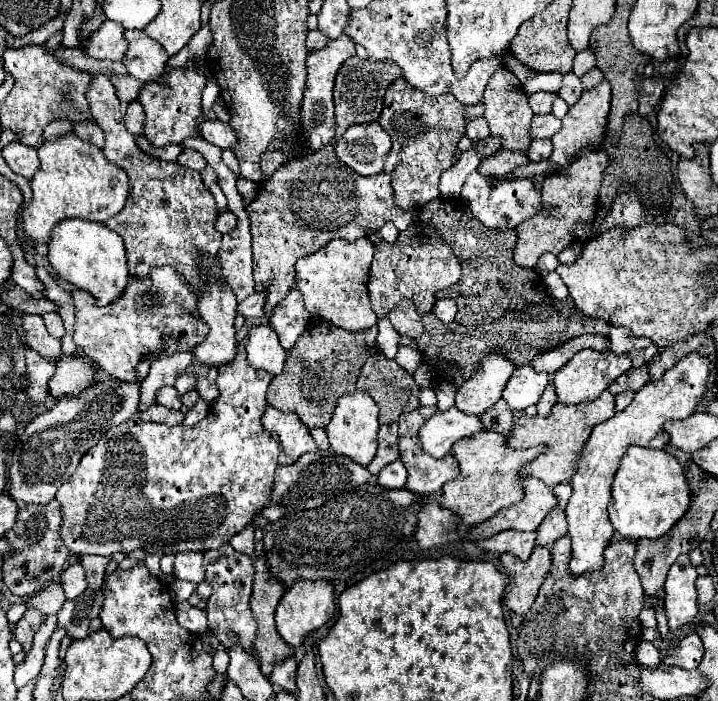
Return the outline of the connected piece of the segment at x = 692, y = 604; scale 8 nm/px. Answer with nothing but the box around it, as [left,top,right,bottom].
[664,555,698,631]

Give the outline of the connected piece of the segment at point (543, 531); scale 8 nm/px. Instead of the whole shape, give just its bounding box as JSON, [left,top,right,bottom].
[536,507,568,549]

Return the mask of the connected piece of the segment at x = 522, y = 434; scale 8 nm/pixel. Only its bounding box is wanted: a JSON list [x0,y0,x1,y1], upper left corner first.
[510,389,614,487]

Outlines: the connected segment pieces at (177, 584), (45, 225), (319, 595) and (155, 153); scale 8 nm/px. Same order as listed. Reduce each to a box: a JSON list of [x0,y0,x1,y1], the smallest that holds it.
[[169,579,196,602],[22,133,128,241],[276,581,336,647],[136,135,182,161]]

